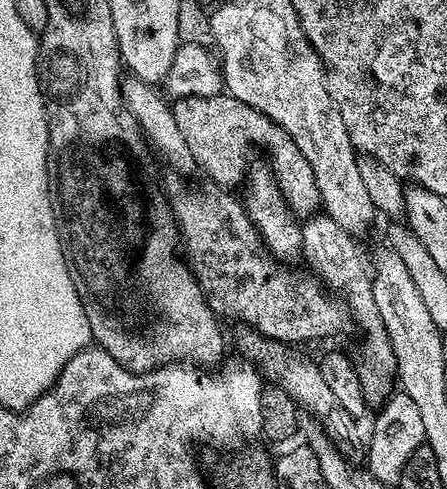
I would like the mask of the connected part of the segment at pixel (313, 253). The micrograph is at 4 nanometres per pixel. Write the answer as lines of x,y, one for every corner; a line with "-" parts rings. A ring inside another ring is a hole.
315,214
309,219
305,221
305,223
302,224
302,256
304,257
304,260
307,260
308,263
311,264
313,271
317,274
318,278
322,281
324,281
341,299
344,301
347,308
350,310
350,318
351,321
355,325
358,324
360,327
362,327
362,360
360,367
358,369
358,377
360,378
360,382
362,383
362,393
364,394
364,398
366,399
367,405
370,406
381,406
386,403
387,400
390,399
392,393
395,391
396,388
396,377
398,374
398,367
396,366
396,354
392,350
392,342
388,338
388,330
384,326
384,318
380,318
380,310
376,307
376,294
374,293
374,277
372,275
371,269
368,267
368,260
366,264
366,256
364,253
362,253
362,248
359,243
359,241
356,239
356,237
350,233
348,230
344,230
344,226
340,226
340,222
336,222
331,216
325,215
325,214

